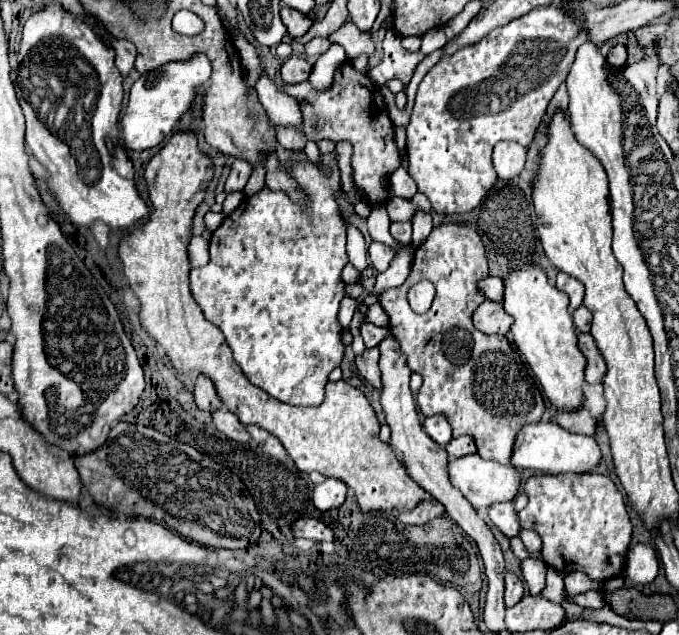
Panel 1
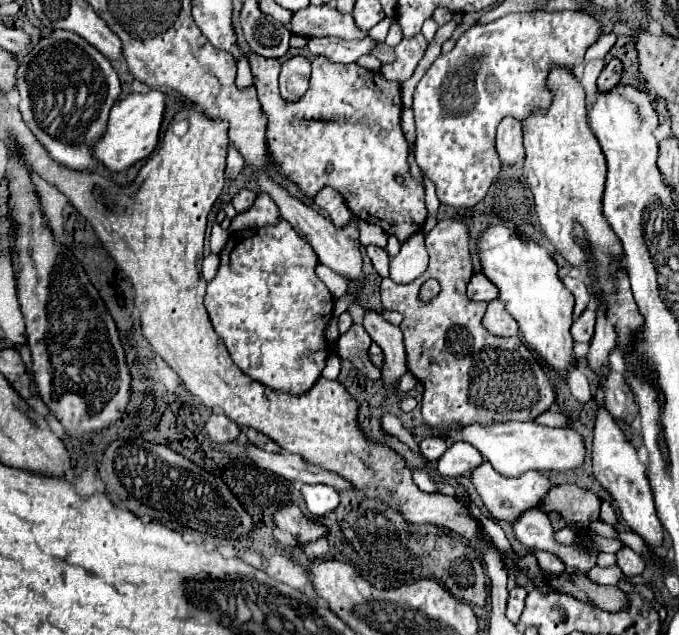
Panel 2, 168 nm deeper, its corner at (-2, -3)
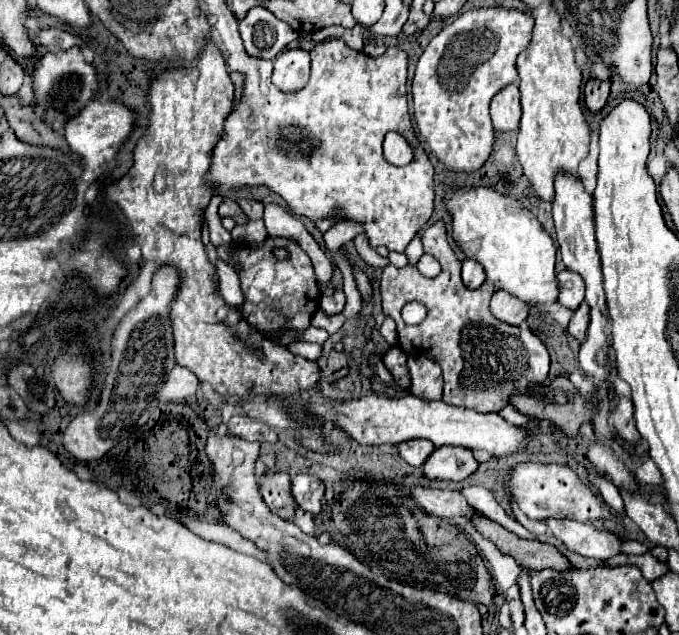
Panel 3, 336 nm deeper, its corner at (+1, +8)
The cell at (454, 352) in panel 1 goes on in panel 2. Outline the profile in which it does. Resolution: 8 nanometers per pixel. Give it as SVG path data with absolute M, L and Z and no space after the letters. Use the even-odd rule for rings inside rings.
M441 220L437 226L425 236L427 252L429 252L429 268L409 284L397 284L391 278L381 282L381 302L385 310L397 310L405 318L401 322L407 370L425 386L421 412L427 424L451 424L451 420L459 420L459 424L495 424L499 420L535 420L539 414L549 410L555 400L555 388L547 378L537 354L531 352L519 336L515 338L499 338L483 328L481 320L487 308L487 302L471 302L467 300L465 288L469 278L473 276L471 254L469 254L469 232L467 226L455 220ZM435 278L441 284L441 292L423 302L419 298L419 290L425 280Z

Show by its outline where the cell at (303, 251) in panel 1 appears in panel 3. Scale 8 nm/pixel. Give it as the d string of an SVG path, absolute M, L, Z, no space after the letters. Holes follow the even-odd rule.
M270 237L260 245L260 249L248 249L248 245L236 243L236 257L240 287L244 293L244 303L238 305L240 317L254 329L262 339L278 341L284 333L300 335L310 327L314 311L320 307L320 287L312 269L308 255L288 237ZM274 247L286 247L290 251L288 261L278 261L272 255Z

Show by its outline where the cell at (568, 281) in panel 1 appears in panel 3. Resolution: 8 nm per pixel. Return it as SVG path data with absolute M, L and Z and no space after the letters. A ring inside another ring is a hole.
M570 269L558 273L560 281L560 303L572 311L578 309L578 305L584 299L584 279L578 273L572 273Z

